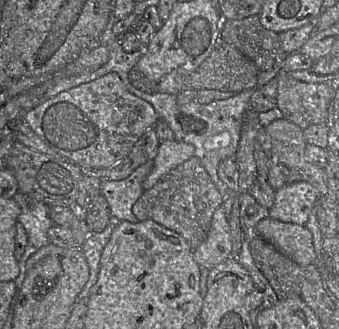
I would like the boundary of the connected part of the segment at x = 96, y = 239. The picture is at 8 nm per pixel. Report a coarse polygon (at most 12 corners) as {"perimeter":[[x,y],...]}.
{"perimeter":[[111,219],[101,232],[90,232],[82,245],[89,278],[77,296],[87,301],[97,282],[102,251],[117,223]]}

